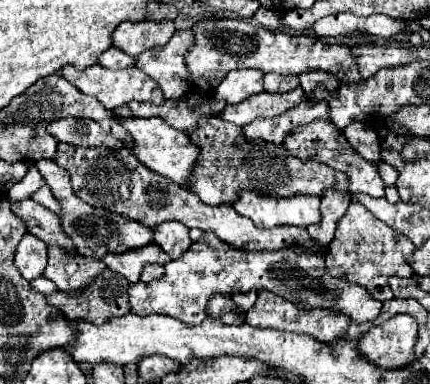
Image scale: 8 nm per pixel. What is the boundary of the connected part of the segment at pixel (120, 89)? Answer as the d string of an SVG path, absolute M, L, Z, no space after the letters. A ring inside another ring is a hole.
M94 64L82 72L78 72L76 68L62 68L60 72L66 80L70 80L70 84L74 84L82 94L88 94L88 96L94 96L104 108L108 110L114 110L118 106L124 106L132 100L138 100L138 102L162 102L164 96L162 96L162 90L146 76L142 74L138 68L124 68L124 70L106 70L102 68L100 64Z

